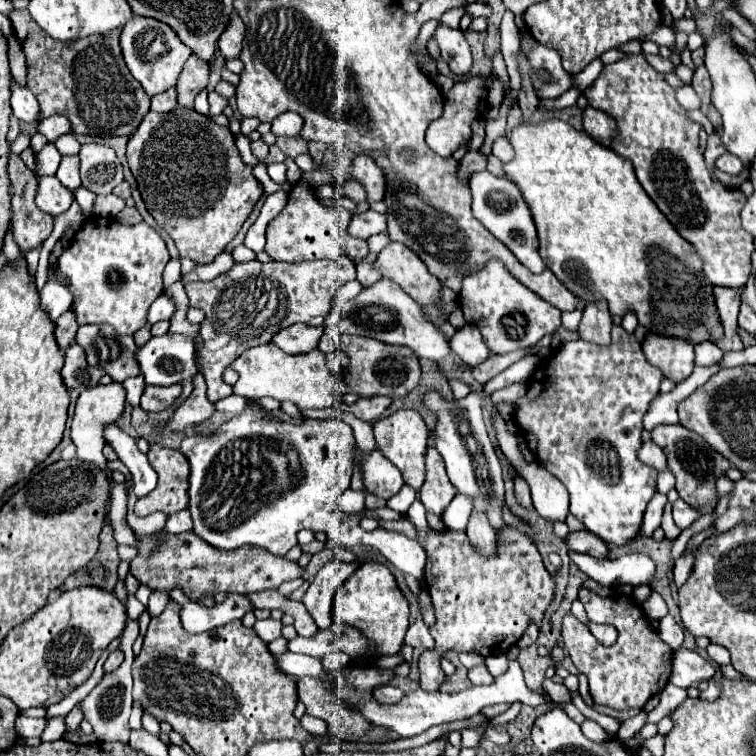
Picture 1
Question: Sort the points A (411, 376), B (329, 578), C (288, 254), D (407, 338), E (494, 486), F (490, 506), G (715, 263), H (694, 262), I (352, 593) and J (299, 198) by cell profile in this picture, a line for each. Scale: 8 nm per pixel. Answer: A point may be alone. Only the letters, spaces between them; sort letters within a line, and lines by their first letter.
A
B
C J
D
E F
G
H
I

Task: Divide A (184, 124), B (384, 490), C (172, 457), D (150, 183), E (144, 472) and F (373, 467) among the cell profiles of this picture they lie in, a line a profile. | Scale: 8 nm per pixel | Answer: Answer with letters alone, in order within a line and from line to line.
A D
B F
C
E

